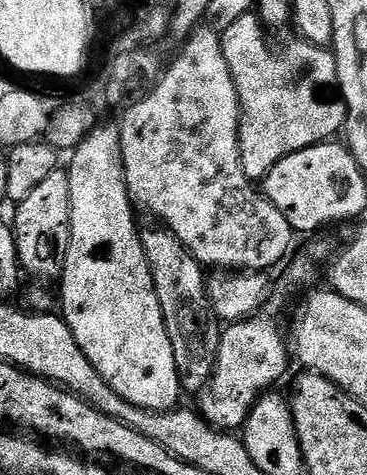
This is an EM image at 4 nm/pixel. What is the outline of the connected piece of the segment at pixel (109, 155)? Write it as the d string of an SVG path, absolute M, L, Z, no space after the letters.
M109 122L94 125L92 132L72 151L71 157L73 159L67 163L71 184L71 240L65 257L65 271L59 279L60 313L74 333L79 348L123 401L145 410L174 409L180 403L177 401L183 398L183 391L165 317L159 308L159 296L153 290L139 225L133 219L135 207L125 183L120 125L113 123L112 126Z

